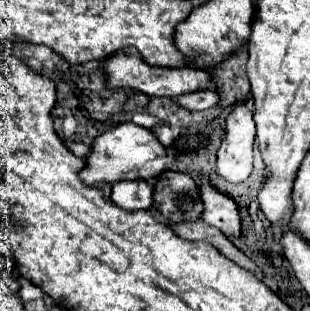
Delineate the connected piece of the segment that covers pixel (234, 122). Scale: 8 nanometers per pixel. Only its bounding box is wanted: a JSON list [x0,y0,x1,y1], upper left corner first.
[217,102,253,182]

